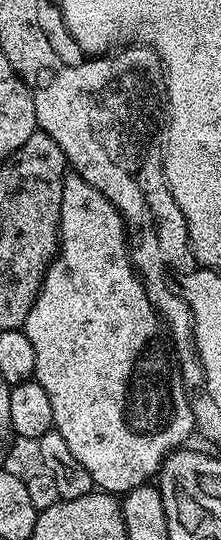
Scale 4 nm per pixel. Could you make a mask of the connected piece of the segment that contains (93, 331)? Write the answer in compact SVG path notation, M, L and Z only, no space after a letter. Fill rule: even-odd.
M79 175L65 176L62 187L62 211L60 212L60 248L56 251L56 257L48 267L48 273L44 277L44 282L40 288L40 294L36 296L34 307L30 307L30 315L26 319L23 331L30 339L30 344L34 346L34 367L36 368L35 381L46 391L46 396L50 398L50 407L54 411L52 424L55 432L66 439L70 451L90 471L90 479L97 490L111 493L113 495L123 495L132 489L138 489L149 484L148 481L157 476L160 466L168 458L168 454L175 453L177 449L185 444L184 441L196 429L196 420L192 414L192 402L186 382L180 375L180 366L176 364L176 358L172 352L169 338L164 338L166 326L159 313L150 303L150 299L144 290L144 282L136 270L133 258L128 258L128 237L124 234L126 222L121 217L120 212L86 179Z

